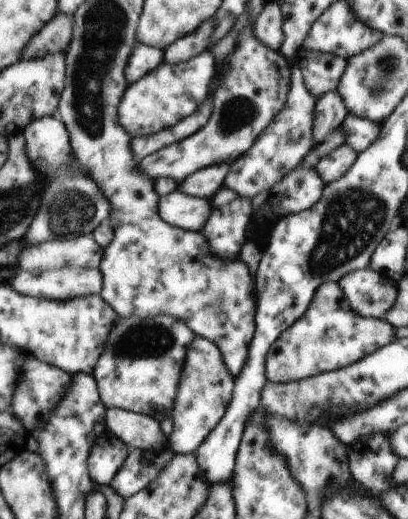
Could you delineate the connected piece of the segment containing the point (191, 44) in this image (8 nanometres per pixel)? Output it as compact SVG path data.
M211 17L211 19L205 21L193 33L175 40L164 50L166 60L164 63L183 63L209 50L213 31L215 31L215 17Z

